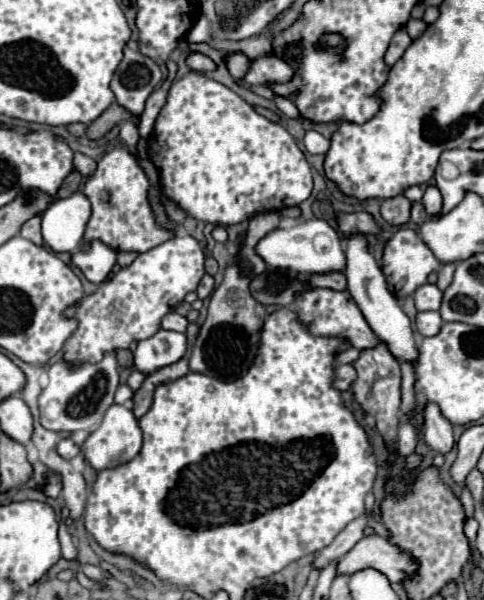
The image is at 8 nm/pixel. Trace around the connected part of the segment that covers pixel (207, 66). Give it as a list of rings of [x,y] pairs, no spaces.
[[[198,51],[188,53],[188,57],[186,57],[186,65],[188,65],[190,69],[196,69],[196,71],[206,71],[206,73],[216,69],[216,63],[214,63],[210,57],[206,57],[206,55],[198,53]]]

